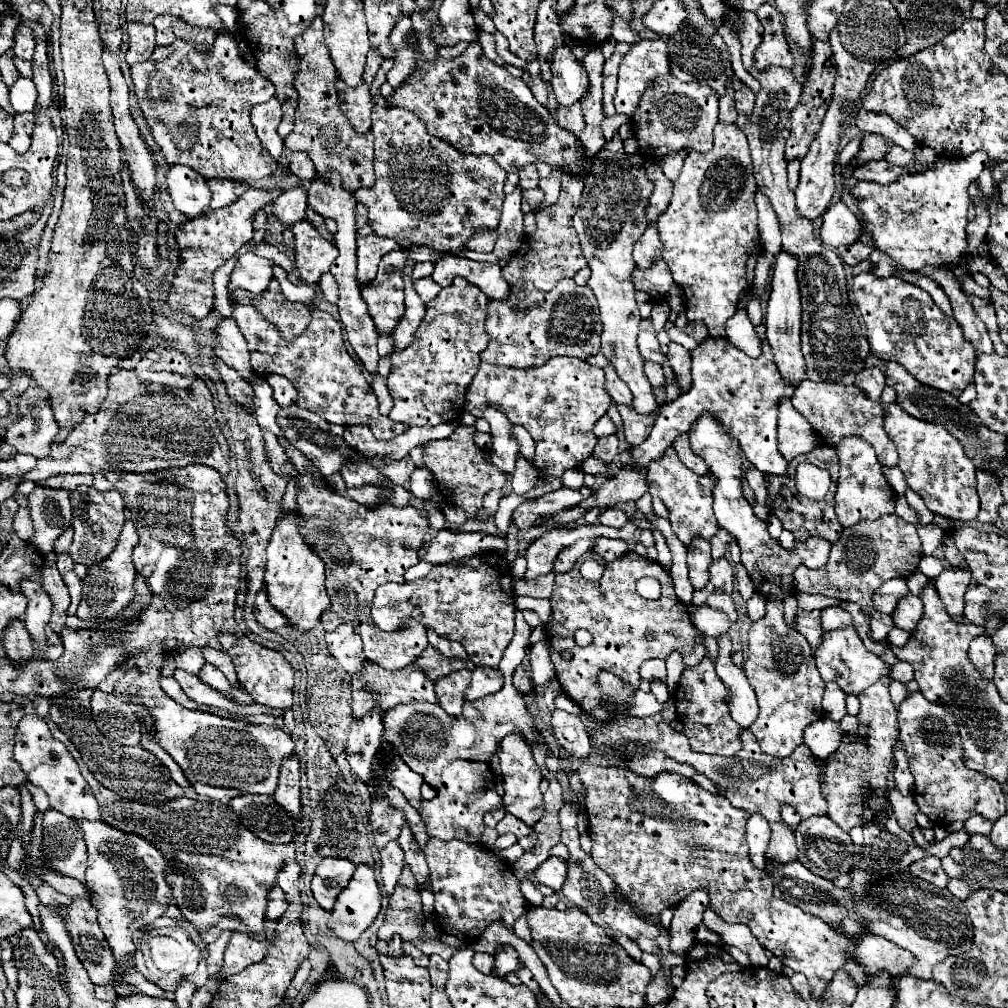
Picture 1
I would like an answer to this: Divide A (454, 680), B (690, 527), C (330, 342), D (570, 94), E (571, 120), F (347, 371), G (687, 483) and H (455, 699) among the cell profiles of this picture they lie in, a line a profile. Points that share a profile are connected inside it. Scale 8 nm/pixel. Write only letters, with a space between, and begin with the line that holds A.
A H
B G
C F
D
E

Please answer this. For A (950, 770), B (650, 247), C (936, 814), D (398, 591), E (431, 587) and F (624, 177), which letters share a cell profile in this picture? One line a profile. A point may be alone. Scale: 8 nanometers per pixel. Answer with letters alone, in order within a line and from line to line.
A C
B
D E
F

